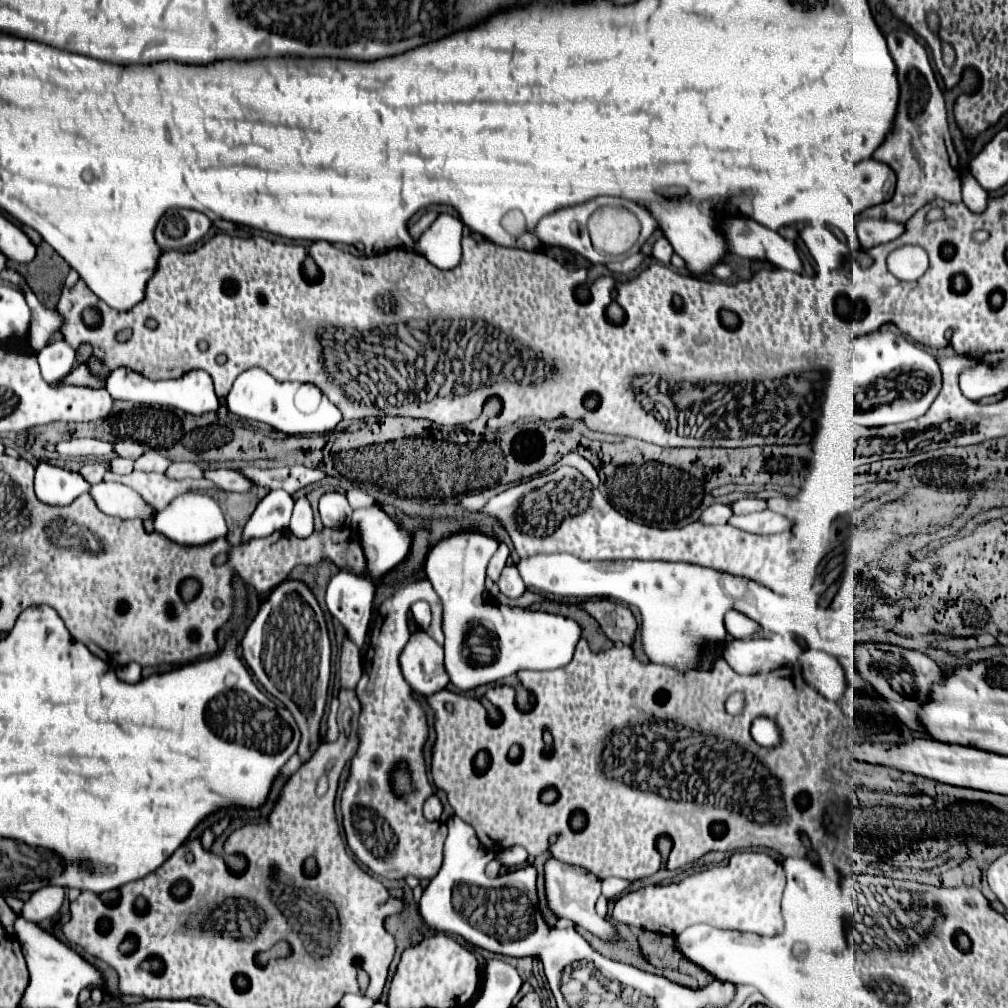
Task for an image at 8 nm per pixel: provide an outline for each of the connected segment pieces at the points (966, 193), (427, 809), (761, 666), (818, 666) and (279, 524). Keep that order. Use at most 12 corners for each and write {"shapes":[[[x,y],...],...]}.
{"shapes":[[[970,170],[962,174],[962,200],[974,212],[986,208],[988,192]],[[436,794],[424,802],[424,818],[440,820],[442,804]],[[778,638],[730,640],[722,656],[738,674],[794,664],[800,646]],[[804,650],[804,680],[826,700],[840,702],[848,682],[834,656]],[[272,490],[250,516],[242,544],[278,530],[292,518],[294,498]]]}

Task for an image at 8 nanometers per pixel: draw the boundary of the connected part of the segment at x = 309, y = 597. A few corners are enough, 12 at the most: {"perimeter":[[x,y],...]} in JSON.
{"perimeter":[[302,580],[262,602],[240,646],[292,712],[310,760],[322,738],[332,656]]}

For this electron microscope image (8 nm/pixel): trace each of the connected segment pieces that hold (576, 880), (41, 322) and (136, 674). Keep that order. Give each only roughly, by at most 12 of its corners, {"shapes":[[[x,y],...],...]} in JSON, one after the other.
{"shapes":[[[546,862],[548,904],[604,940],[614,928],[594,904],[602,880],[580,866]],[[24,284],[32,308],[30,346],[40,352],[50,334],[60,330],[60,316],[40,304]],[[136,662],[116,670],[118,678],[130,684],[142,680]]]}

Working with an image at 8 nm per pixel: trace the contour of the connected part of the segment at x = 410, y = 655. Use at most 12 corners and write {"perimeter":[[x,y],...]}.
{"perimeter":[[414,632],[400,654],[404,680],[420,696],[448,686],[444,650]]}

